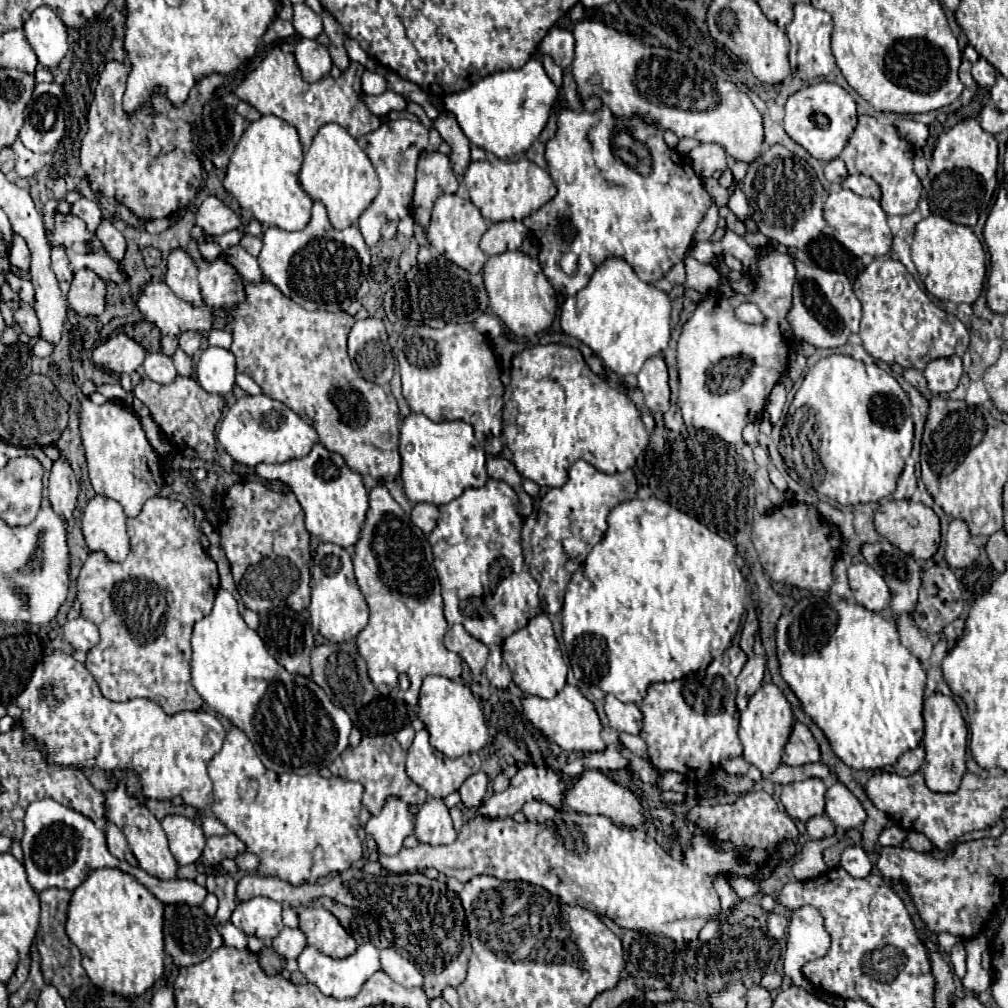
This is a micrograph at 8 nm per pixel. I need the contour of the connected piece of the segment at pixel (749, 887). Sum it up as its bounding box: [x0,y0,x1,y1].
[731,878,759,898]

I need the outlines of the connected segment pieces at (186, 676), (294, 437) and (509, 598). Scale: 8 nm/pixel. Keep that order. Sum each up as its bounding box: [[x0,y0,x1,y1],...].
[[77,498,219,714],[217,394,317,468],[429,480,541,646]]

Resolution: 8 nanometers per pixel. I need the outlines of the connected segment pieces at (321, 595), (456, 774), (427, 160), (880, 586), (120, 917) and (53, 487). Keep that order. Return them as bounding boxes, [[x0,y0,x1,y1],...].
[[311,544,369,642],[407,730,481,798],[413,152,459,228],[849,562,891,612],[67,868,165,996],[49,458,79,522]]

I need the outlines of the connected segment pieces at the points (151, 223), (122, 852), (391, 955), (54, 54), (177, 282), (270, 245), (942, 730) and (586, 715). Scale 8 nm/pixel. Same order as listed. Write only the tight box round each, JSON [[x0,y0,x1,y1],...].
[[145,218,171,234],[105,820,137,866],[381,948,423,988],[23,6,69,68],[165,248,203,304],[257,202,371,310],[923,694,967,792],[521,684,605,752]]

